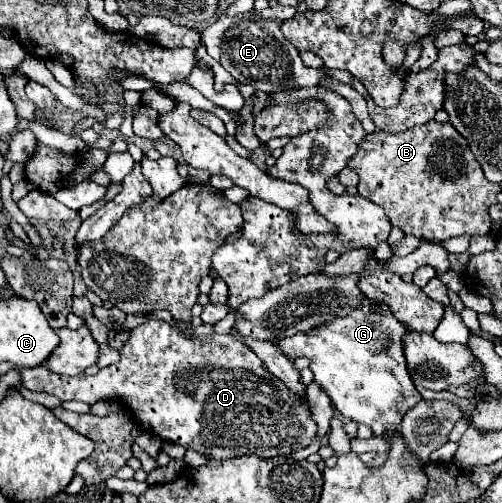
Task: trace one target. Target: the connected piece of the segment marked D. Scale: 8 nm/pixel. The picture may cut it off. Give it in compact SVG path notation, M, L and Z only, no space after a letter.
M147 320L139 328L131 330L129 340L123 344L119 352L121 360L117 364L101 368L95 376L77 374L71 378L53 374L45 370L45 366L29 370L23 368L23 386L29 390L53 394L61 400L79 400L89 406L99 400L117 400L133 414L133 420L143 430L153 432L161 440L185 446L187 450L197 450L199 454L213 460L237 456L283 456L287 452L293 452L295 448L307 446L315 436L317 424L311 418L311 410L305 398L295 394L275 374L271 374L267 366L259 362L257 354L249 350L243 342L235 340L231 334L213 334L209 342L201 342L181 332L173 332L171 326L163 320Z

